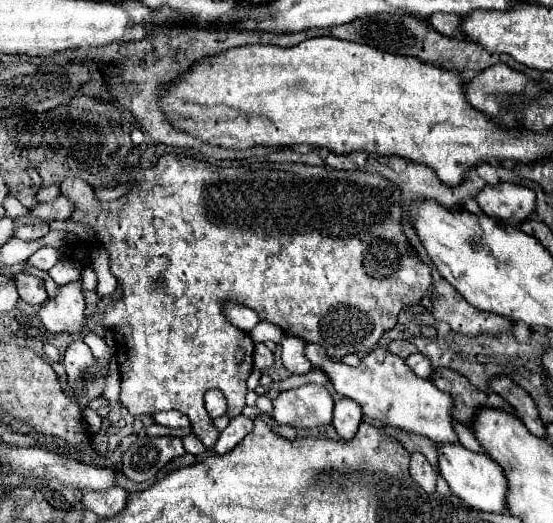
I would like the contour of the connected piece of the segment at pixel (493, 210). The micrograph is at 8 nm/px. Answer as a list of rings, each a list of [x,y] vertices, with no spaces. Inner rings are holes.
[[[516,183],[486,185],[478,195],[480,209],[500,223],[520,225],[536,209],[536,195],[532,189]]]

